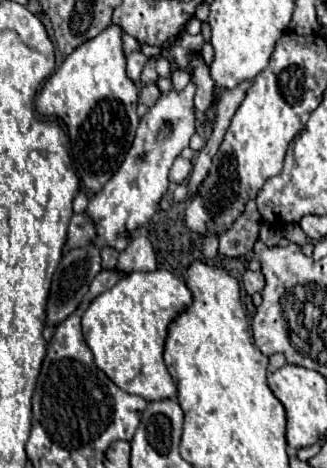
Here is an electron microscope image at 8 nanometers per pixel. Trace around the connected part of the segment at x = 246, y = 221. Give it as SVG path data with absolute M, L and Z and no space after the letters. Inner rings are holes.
M251 200L249 208L245 208L245 216L241 216L241 220L237 220L237 224L233 224L233 228L219 238L219 254L227 258L239 258L253 252L253 246L259 238L259 222L261 218L257 206Z

